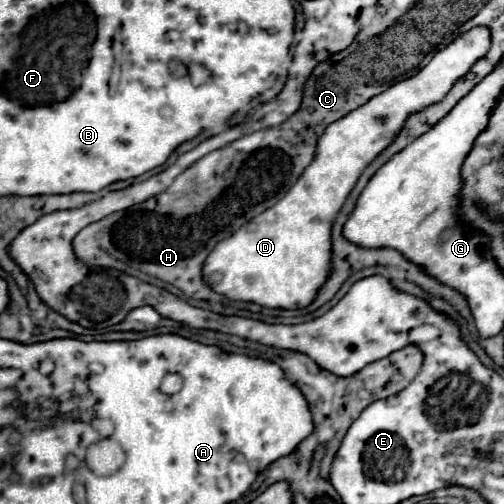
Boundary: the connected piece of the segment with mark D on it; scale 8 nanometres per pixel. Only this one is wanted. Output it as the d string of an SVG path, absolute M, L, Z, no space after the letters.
M476 26L460 34L414 76L392 84L364 106L332 122L320 136L314 162L304 170L296 186L264 214L238 230L228 242L220 242L204 262L204 280L232 300L256 302L268 308L306 308L332 276L332 224L350 190L366 166L388 148L404 128L408 116L438 104L450 88L490 50L490 30Z

